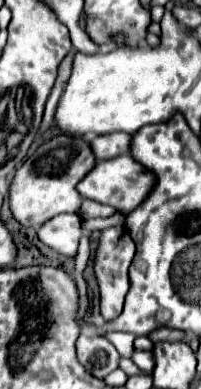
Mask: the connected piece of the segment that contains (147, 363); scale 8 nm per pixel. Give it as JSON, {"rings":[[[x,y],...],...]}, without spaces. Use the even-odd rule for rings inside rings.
{"rings":[[[134,352],[132,354],[132,362],[140,368],[140,370],[144,370],[144,372],[152,372],[152,368],[154,368],[154,356],[152,356],[152,352]]]}

